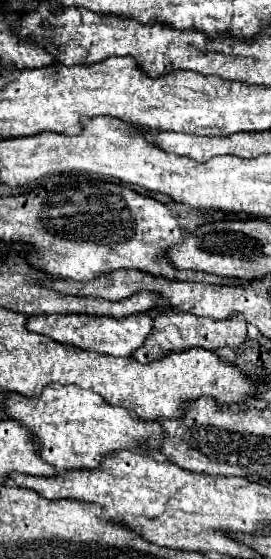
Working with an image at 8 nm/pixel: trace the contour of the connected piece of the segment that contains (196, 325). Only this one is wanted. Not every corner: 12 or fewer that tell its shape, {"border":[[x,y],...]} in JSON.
{"border":[[166,310],[132,354],[138,362],[188,350],[238,348],[246,320]]}

